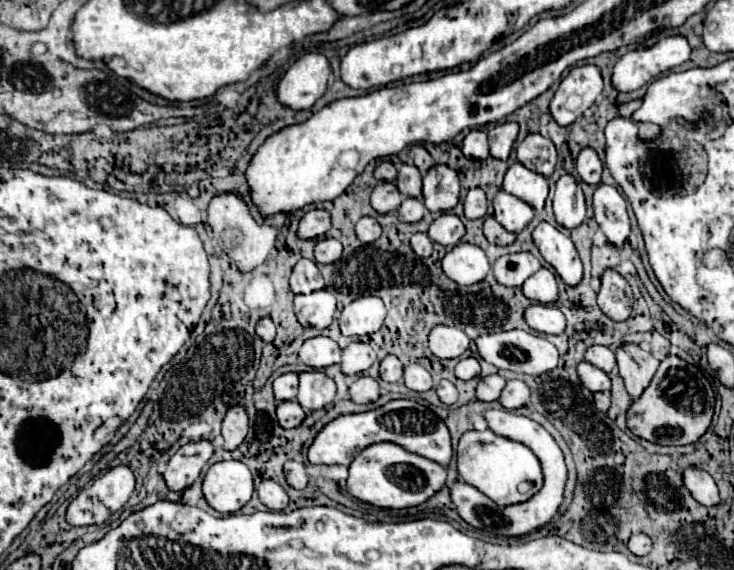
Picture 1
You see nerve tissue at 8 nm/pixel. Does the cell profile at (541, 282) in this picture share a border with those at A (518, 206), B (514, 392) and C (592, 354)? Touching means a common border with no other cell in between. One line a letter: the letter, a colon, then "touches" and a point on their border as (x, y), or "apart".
A: apart
B: apart
C: apart

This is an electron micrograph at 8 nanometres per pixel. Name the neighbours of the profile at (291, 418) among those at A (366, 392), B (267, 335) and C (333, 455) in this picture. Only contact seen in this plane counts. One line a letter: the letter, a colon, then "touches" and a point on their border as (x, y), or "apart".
A: apart
B: apart
C: apart

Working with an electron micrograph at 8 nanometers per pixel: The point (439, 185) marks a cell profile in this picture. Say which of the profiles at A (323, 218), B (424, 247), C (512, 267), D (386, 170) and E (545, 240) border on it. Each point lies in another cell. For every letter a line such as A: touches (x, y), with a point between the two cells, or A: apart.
A: apart
B: apart
C: apart
D: apart
E: apart

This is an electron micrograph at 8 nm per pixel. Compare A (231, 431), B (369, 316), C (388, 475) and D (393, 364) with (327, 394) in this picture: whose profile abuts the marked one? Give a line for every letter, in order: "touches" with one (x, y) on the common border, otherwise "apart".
A: apart
B: apart
C: apart
D: apart

